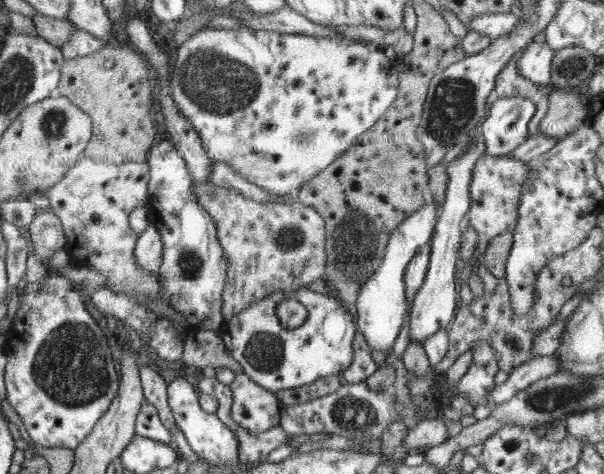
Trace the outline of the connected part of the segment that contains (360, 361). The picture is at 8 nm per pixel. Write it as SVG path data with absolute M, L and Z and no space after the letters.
M358 330L354 339L354 362L339 374L340 385L364 382L378 369L372 351L365 335Z

